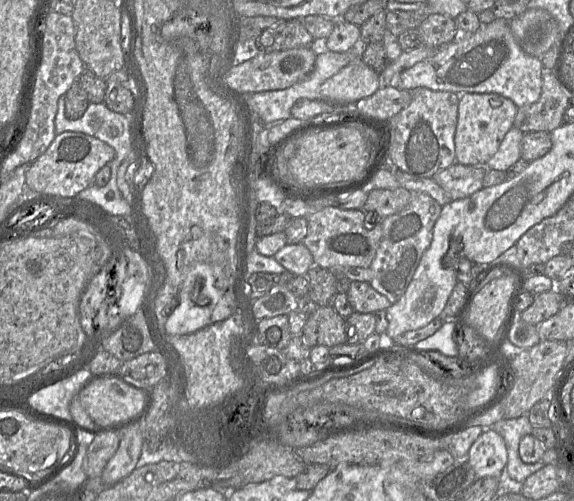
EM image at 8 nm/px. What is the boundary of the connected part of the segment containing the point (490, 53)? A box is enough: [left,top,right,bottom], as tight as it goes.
[390,19,542,108]

